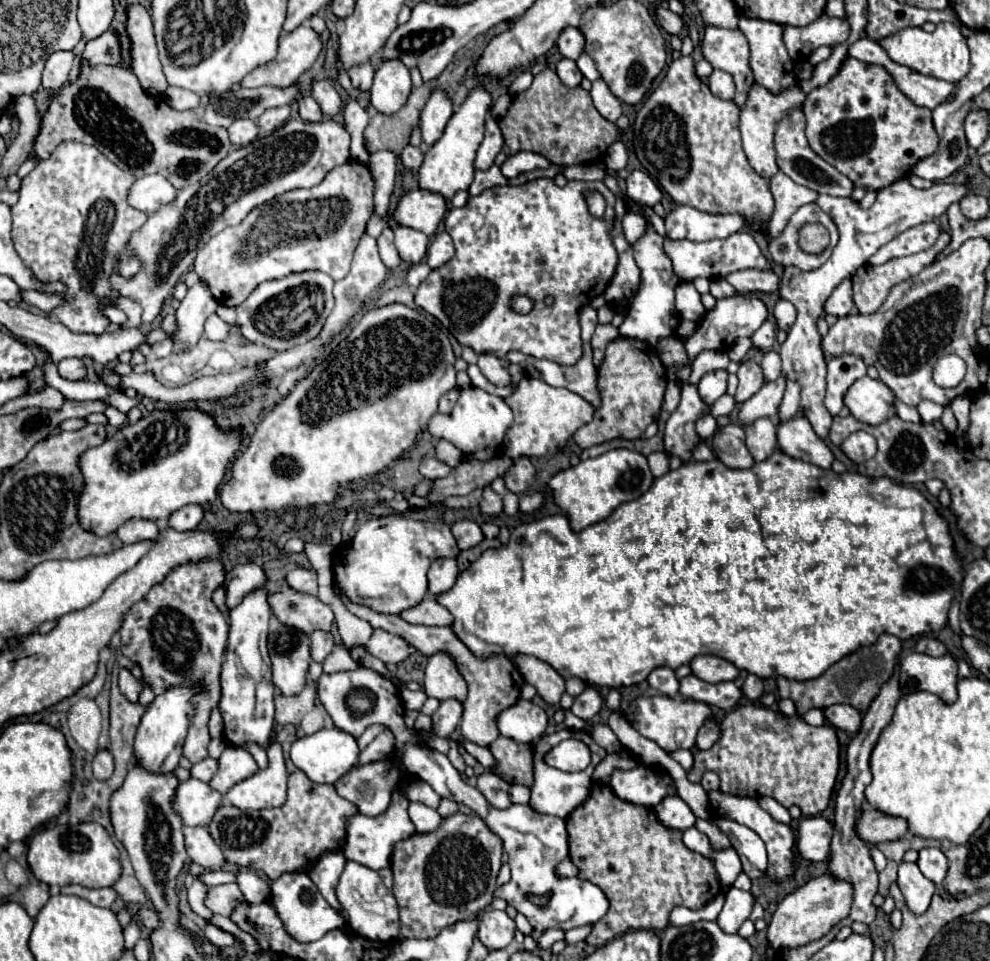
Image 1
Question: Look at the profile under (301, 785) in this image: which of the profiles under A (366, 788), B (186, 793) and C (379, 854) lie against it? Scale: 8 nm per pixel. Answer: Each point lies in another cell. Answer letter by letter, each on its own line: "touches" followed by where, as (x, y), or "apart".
A: touches (345, 798)
B: touches (214, 813)
C: touches (344, 828)

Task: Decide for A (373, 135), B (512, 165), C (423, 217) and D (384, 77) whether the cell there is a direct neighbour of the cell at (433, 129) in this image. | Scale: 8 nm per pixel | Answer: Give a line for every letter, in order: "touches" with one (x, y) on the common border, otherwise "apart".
A: touches (421, 110)
B: apart
C: apart
D: apart

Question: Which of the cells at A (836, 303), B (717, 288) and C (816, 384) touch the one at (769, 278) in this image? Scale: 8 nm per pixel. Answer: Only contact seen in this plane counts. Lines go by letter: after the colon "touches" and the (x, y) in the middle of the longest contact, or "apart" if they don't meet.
A: apart
B: touches (731, 284)
C: touches (779, 280)

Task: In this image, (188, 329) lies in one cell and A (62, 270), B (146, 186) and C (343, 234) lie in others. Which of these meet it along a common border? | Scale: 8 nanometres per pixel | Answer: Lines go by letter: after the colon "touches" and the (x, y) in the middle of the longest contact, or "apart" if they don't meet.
A: apart
B: apart
C: touches (209, 291)

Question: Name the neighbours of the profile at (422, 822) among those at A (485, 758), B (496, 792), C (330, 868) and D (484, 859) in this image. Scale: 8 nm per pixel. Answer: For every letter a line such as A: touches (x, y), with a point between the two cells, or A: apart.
A: apart
B: apart
C: apart
D: touches (431, 830)

